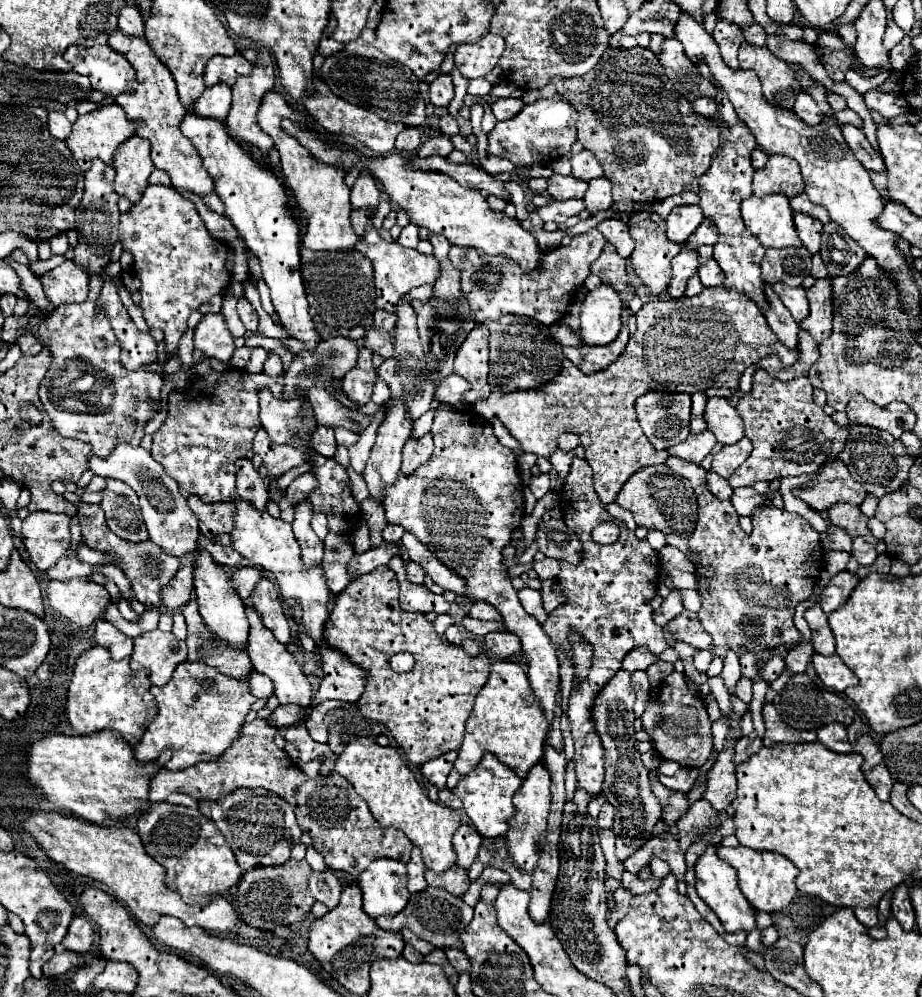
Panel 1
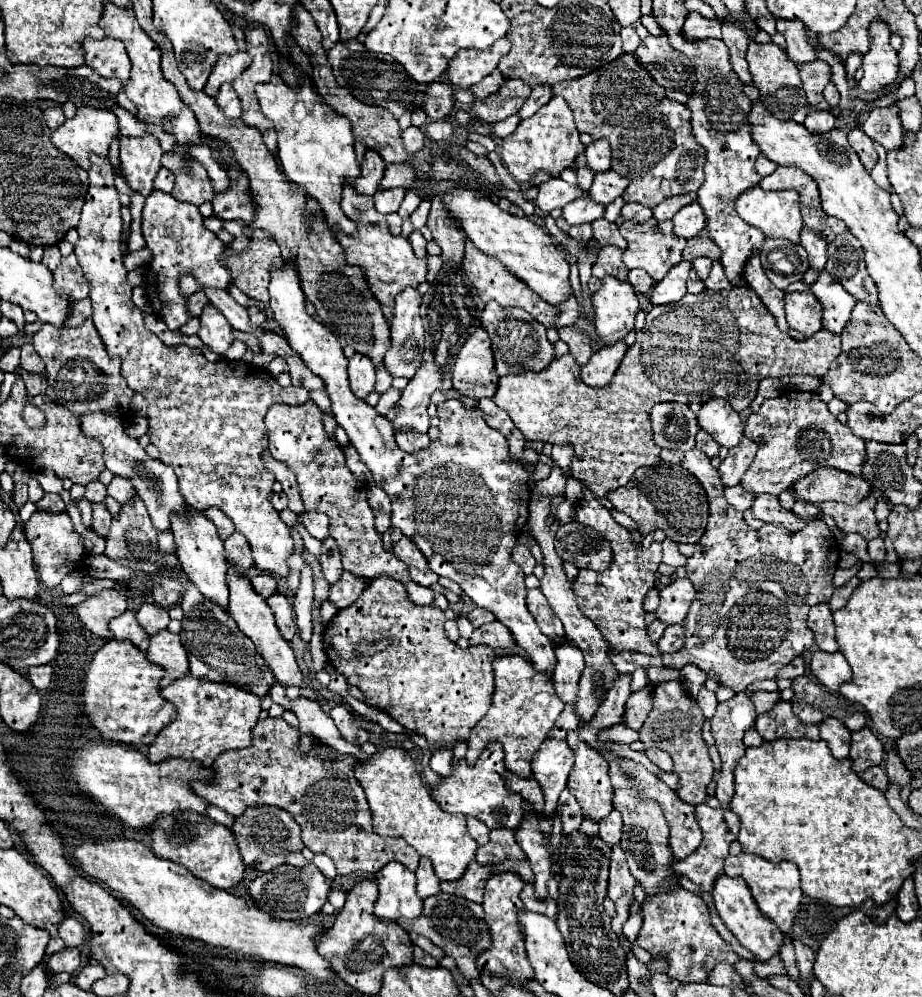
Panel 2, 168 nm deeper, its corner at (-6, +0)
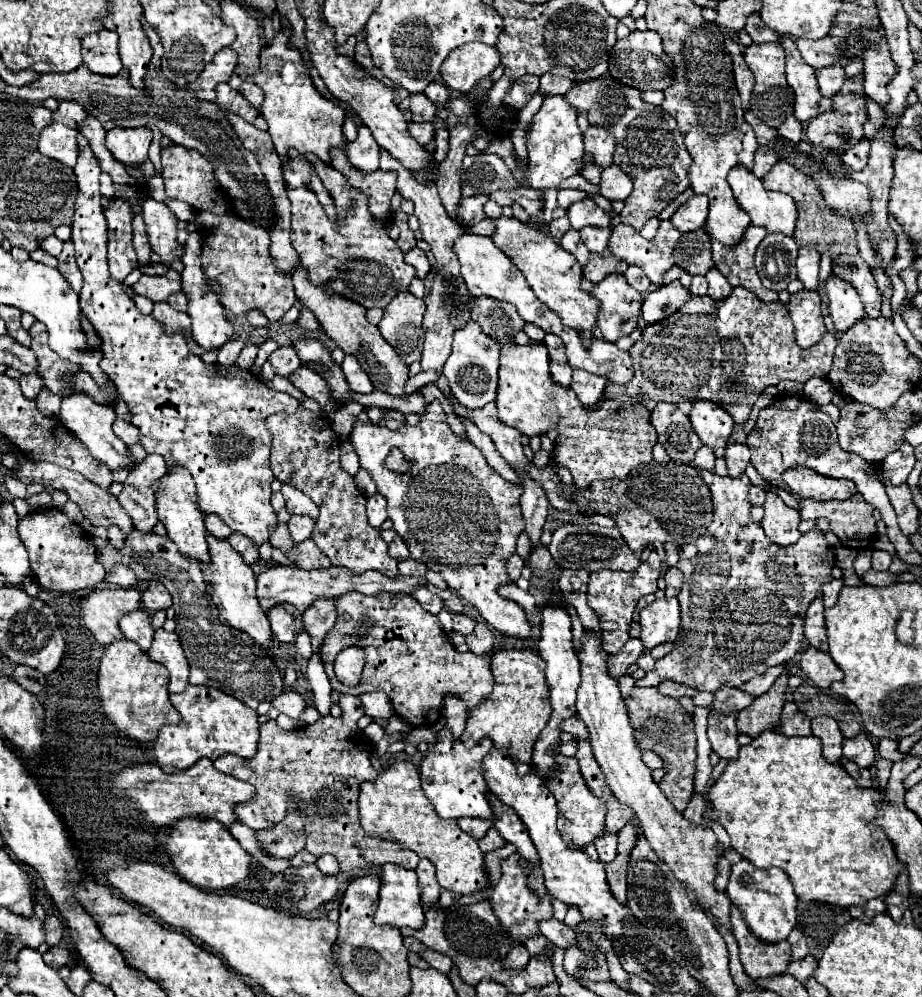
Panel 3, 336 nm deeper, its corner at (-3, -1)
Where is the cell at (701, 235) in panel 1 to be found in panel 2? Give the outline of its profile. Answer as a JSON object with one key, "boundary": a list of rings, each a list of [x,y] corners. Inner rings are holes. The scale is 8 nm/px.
{"boundary":[[[701,233],[693,239],[689,239],[683,249],[685,261],[695,261],[697,257],[709,257],[711,261],[719,261],[719,247],[715,247],[715,243],[711,241],[711,237],[707,233]]]}

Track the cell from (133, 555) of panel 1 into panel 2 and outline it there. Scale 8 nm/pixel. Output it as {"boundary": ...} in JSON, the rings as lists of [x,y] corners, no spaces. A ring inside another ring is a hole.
{"boundary":[[[93,503],[93,531],[105,537],[109,525],[111,525],[111,513],[107,511],[105,503]]]}

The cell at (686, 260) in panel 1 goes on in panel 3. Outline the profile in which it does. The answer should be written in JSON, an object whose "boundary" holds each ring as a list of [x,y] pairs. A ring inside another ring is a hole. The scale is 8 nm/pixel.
{"boundary":[[[678,280],[666,284],[666,286],[658,286],[646,294],[644,304],[642,304],[642,318],[646,324],[660,322],[666,316],[674,314],[688,298],[690,298],[690,294],[682,288],[682,284]]]}

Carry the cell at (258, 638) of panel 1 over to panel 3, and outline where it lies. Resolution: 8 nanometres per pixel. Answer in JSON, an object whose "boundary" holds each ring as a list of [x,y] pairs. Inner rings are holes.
{"boundary":[[[208,534],[208,546],[210,546],[212,562],[202,564],[202,574],[204,574],[208,594],[214,600],[220,616],[236,630],[246,632],[258,646],[264,646],[264,650],[268,650],[272,646],[272,628],[266,612],[260,608],[256,600],[256,578],[252,568],[244,564],[240,554],[226,540],[218,540]]]}

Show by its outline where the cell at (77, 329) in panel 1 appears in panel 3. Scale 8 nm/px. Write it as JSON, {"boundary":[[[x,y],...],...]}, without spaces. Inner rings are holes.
{"boundary":[[[48,334],[34,336],[30,348],[38,356],[38,374],[42,376],[44,386],[52,394],[58,394],[60,398],[82,392],[82,394],[88,394],[98,404],[102,404],[102,402],[108,402],[108,394],[116,390],[114,384],[108,384],[108,390],[102,392],[90,374],[84,374],[84,370],[80,370],[80,366],[76,366],[74,362],[62,360],[54,350],[50,350]]]}

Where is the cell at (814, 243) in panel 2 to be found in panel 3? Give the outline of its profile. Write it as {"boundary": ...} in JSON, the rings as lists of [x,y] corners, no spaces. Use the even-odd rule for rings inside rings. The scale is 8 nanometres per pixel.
{"boundary":[[[800,248],[798,260],[798,280],[804,282],[806,290],[816,290],[818,288],[818,270],[820,270],[820,254],[812,248]]]}

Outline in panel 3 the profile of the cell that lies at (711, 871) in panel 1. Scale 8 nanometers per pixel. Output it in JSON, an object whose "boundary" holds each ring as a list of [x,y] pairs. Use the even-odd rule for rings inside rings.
{"boundary":[[[736,906],[730,910],[730,926],[740,944],[740,962],[750,978],[766,978],[786,972],[786,966],[790,964],[790,944],[786,940],[776,942],[776,946],[760,942],[760,938],[744,926],[744,918],[736,912]]]}

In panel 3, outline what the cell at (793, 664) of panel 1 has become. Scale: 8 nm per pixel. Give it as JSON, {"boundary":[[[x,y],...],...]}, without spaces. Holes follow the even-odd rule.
{"boundary":[[[776,666],[776,668],[772,668],[772,670],[766,670],[762,676],[756,676],[756,678],[752,678],[748,684],[744,684],[742,690],[748,692],[748,694],[752,694],[752,696],[760,696],[760,694],[768,692],[770,686],[774,684],[774,680],[776,680],[782,672],[786,672],[786,670],[788,670],[788,666]]]}

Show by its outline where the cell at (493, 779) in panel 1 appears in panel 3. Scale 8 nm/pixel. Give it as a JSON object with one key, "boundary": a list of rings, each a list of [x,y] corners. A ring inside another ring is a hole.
{"boundary":[[[442,728],[438,732],[436,746],[428,748],[428,754],[422,760],[420,778],[426,798],[434,804],[440,818],[448,820],[448,818],[470,816],[470,818],[484,818],[494,822],[492,804],[488,800],[488,784],[484,782],[484,774],[482,774],[482,760],[488,756],[492,748],[494,746],[490,738],[482,738],[472,750],[468,750],[460,740],[456,740],[450,734],[450,730]]]}

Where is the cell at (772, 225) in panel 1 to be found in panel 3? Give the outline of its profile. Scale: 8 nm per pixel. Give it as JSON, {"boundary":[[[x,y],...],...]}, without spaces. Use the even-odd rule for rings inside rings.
{"boundary":[[[736,166],[736,168],[728,174],[728,184],[730,184],[732,192],[734,192],[736,202],[738,202],[740,208],[750,216],[750,220],[752,220],[754,226],[762,226],[762,228],[766,228],[768,232],[780,232],[780,234],[786,234],[786,236],[792,236],[792,234],[794,234],[794,224],[796,224],[796,218],[798,218],[798,210],[796,210],[796,204],[792,202],[792,198],[790,198],[788,194],[764,190],[762,180],[756,178],[756,176],[754,176],[750,170],[746,170],[744,166]]]}

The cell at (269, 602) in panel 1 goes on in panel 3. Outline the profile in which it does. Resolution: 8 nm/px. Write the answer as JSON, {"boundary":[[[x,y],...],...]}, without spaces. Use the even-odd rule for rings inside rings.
{"boundary":[[[272,606],[272,610],[268,610],[268,618],[270,618],[270,626],[272,626],[272,632],[278,642],[294,640],[294,636],[296,636],[294,616],[288,614],[284,606]]]}

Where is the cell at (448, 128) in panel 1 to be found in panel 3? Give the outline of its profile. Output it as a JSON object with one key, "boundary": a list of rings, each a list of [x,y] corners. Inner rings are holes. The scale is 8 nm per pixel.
{"boundary":[[[436,130],[436,150],[434,150],[434,158],[444,158],[448,152],[448,130]]]}

